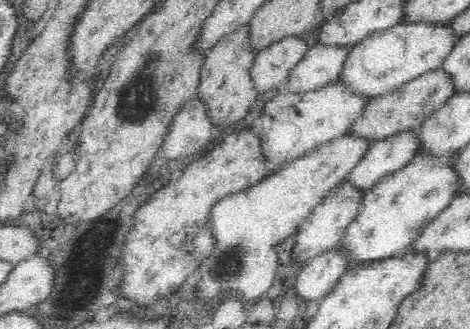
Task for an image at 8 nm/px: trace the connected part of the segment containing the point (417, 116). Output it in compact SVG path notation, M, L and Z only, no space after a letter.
M441 68L426 71L414 80L400 85L391 93L369 99L361 113L351 122L346 133L373 143L386 140L394 134L415 130L435 110L442 108L453 95L453 84Z

